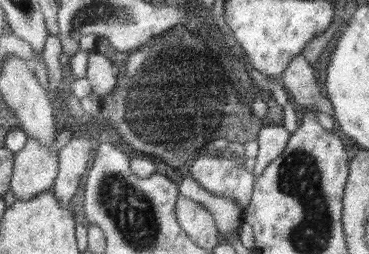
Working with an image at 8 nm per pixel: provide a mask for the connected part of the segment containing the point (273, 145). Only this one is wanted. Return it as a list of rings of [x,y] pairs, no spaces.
[[[270,121],[265,122],[264,127],[259,130],[257,138],[259,150],[252,172],[254,176],[261,175],[261,171],[267,167],[267,163],[282,154],[290,135],[291,133],[283,125],[275,126]]]

